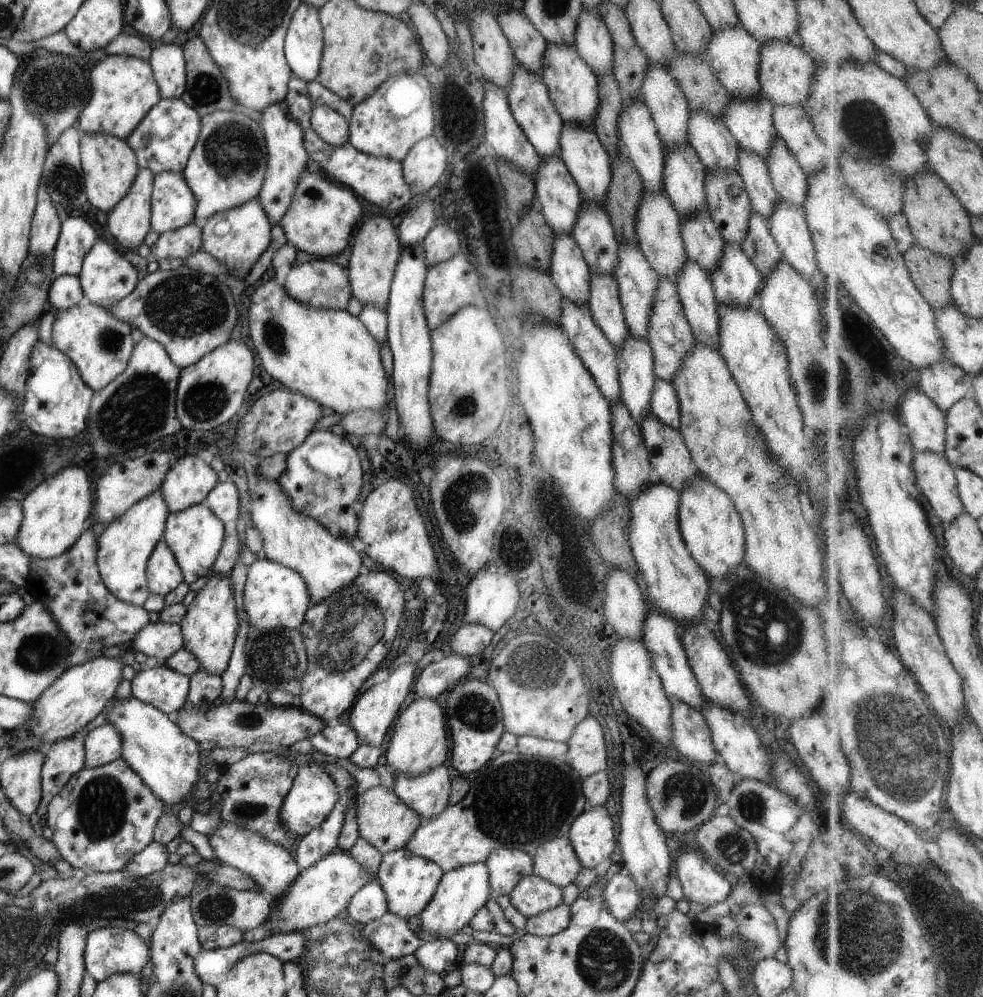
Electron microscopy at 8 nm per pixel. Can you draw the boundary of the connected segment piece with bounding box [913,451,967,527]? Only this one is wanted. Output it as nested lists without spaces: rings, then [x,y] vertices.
[[[914,452],[916,483],[946,527],[967,513],[955,476],[947,457],[935,452]]]

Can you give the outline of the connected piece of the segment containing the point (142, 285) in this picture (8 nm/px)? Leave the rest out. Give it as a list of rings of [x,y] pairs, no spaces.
[[[179,266],[170,270],[156,270],[147,273],[141,280],[136,282],[135,288],[121,298],[121,300],[111,308],[105,308],[109,314],[115,318],[127,322],[131,328],[136,328],[142,335],[151,338],[154,342],[159,342],[167,356],[175,366],[179,368],[190,366],[199,361],[207,352],[213,348],[227,342],[237,322],[237,310],[235,308],[231,291],[227,294],[227,300],[231,300],[231,308],[225,304],[225,286],[211,274],[199,272],[197,268],[189,266]]]

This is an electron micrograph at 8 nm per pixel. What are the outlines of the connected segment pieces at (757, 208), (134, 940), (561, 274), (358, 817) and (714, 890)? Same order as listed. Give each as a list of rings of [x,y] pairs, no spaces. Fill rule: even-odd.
[[[738,146],[736,171],[742,178],[751,210],[767,220],[779,196],[773,188],[764,160]]]
[[[100,924],[100,928],[88,932],[83,952],[84,974],[96,981],[102,981],[115,973],[131,973],[140,976],[149,958],[150,950],[136,933],[115,927],[113,924]]]
[[[554,236],[549,262],[551,282],[559,290],[561,300],[586,305],[589,296],[590,272],[574,238]]]
[[[375,786],[359,793],[354,802],[354,817],[358,826],[358,838],[365,839],[378,853],[385,853],[404,848],[407,839],[422,823],[422,818],[403,804],[393,793],[392,788]]]
[[[684,848],[680,851],[675,860],[675,874],[683,888],[684,899],[705,908],[725,900],[732,884],[715,872],[699,851]]]

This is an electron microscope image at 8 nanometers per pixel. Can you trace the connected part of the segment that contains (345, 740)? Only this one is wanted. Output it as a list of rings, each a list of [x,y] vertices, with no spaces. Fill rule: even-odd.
[[[343,722],[329,724],[314,736],[309,736],[307,740],[313,751],[325,754],[325,756],[333,756],[335,760],[348,758],[359,746],[355,730]]]

